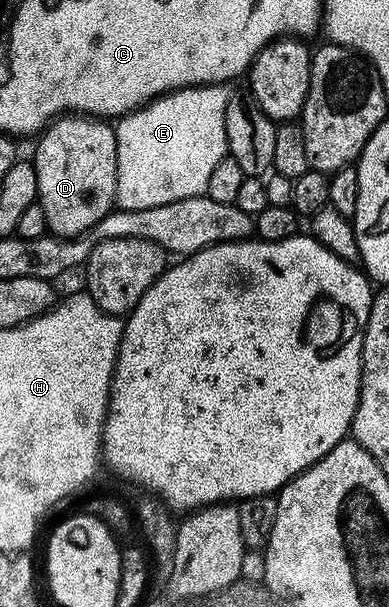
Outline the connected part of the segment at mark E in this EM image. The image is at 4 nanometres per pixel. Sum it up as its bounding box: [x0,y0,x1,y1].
[116,85,228,210]

